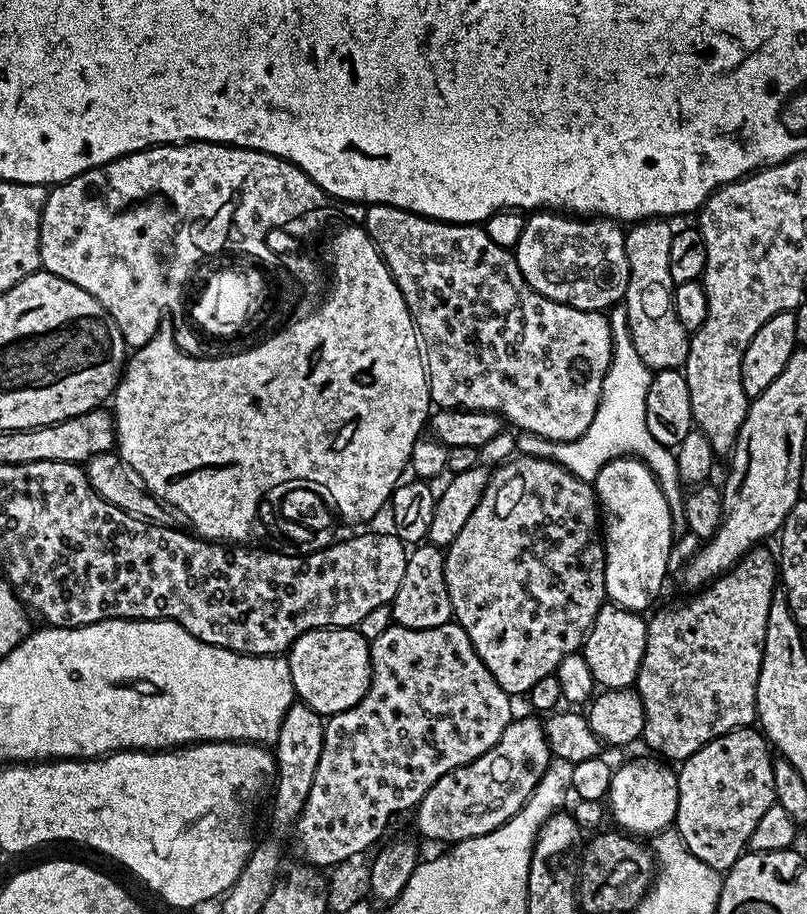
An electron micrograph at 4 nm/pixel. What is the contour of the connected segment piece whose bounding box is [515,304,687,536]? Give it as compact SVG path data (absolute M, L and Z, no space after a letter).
M622 304L611 307L608 314L611 326L612 356L601 386L600 402L588 430L575 441L552 442L534 433L519 431L516 436L516 452L519 455L542 457L570 470L580 480L595 481L606 462L616 457L633 456L643 461L666 494L671 506L673 533L680 536L687 531L684 518L684 488L679 478L675 453L650 435L646 425L646 395L652 381L652 370L642 362L630 338L626 310Z

